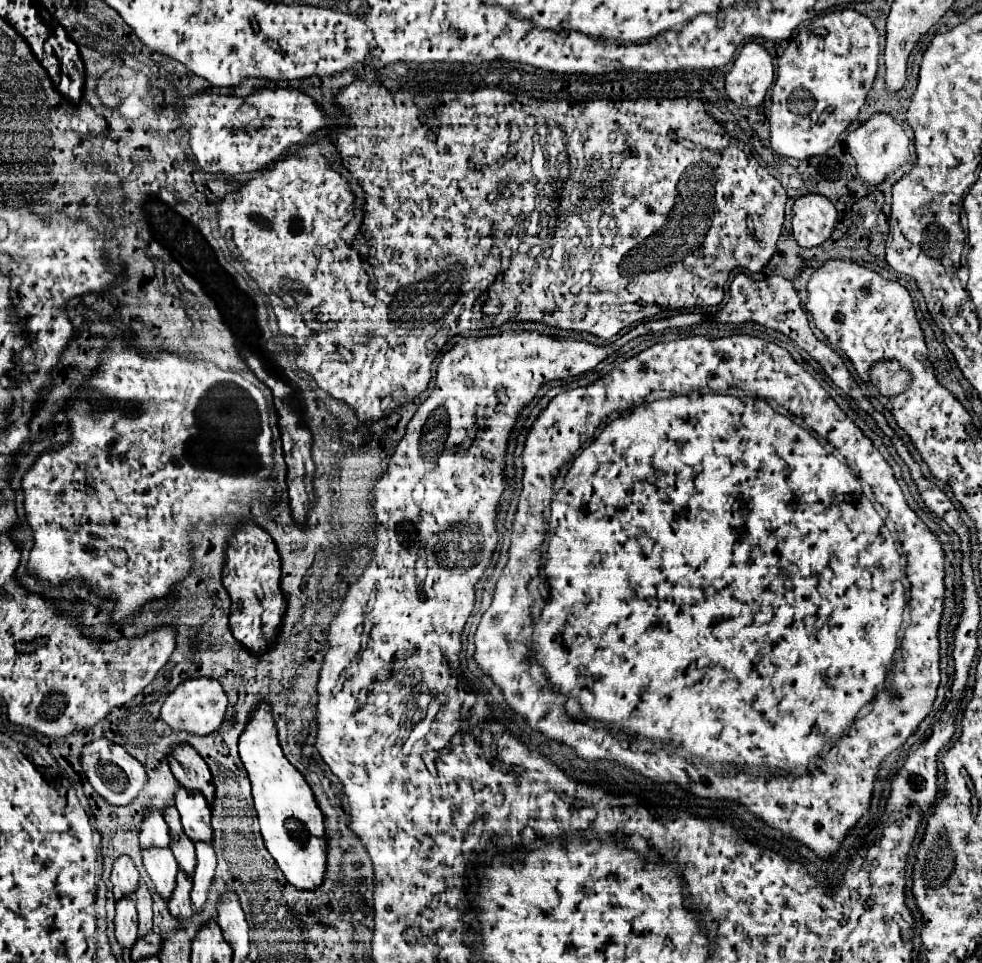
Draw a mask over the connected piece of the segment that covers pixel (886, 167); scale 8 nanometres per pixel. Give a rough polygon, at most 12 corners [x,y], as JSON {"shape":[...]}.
{"shape":[[875,113],[845,143],[861,179],[881,183],[909,157],[909,137]]}

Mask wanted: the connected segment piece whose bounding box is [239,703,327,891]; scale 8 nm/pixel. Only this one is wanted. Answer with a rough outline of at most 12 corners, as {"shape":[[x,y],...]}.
{"shape":[[267,703],[239,755],[267,851],[293,887],[327,873],[325,817]]}

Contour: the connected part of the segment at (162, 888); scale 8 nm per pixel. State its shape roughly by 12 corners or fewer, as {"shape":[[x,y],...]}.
{"shape":[[171,849],[143,851],[157,895],[171,899],[177,861]]}

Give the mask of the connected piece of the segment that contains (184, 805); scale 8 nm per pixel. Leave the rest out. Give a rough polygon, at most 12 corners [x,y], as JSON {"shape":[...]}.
{"shape":[[175,793],[175,807],[193,843],[213,843],[203,795]]}

